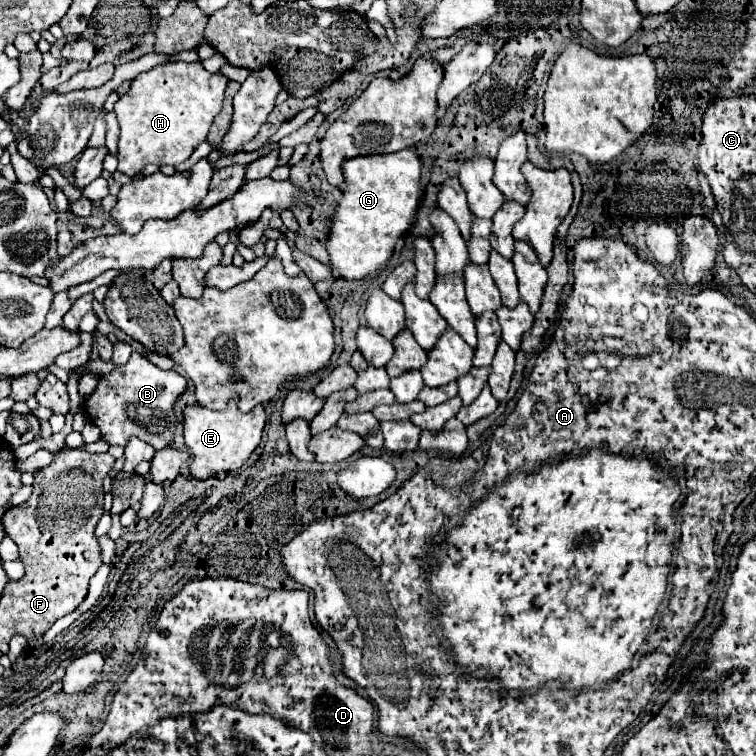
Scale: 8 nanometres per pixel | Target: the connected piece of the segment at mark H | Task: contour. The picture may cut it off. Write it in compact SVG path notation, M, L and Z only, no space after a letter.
M170 62L138 74L130 90L114 104L120 126L118 170L136 176L146 164L178 166L206 140L214 116L222 110L228 80L218 72L210 74L200 62Z

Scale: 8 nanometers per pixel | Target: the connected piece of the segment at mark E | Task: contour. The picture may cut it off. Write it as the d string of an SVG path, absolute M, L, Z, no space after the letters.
M232 398L228 402L228 408L222 412L216 412L204 406L184 408L184 442L192 450L190 474L198 480L206 480L220 472L238 470L258 448L264 426L266 426L264 406L260 404L248 414L244 414L238 408L238 398Z

